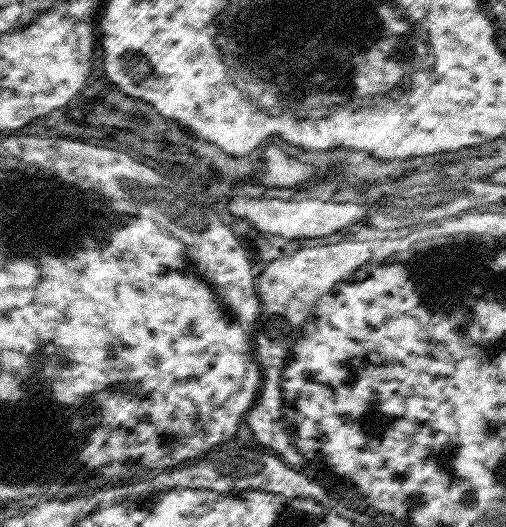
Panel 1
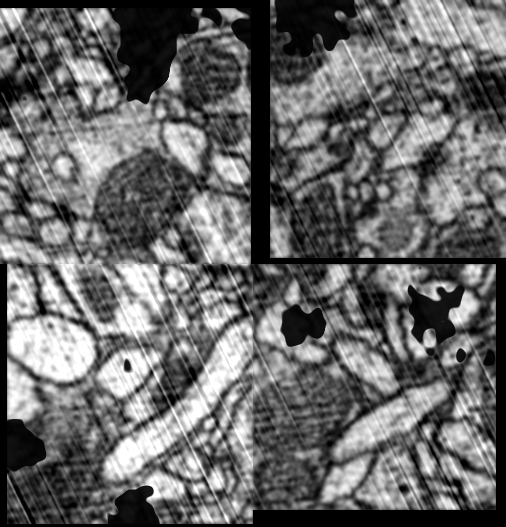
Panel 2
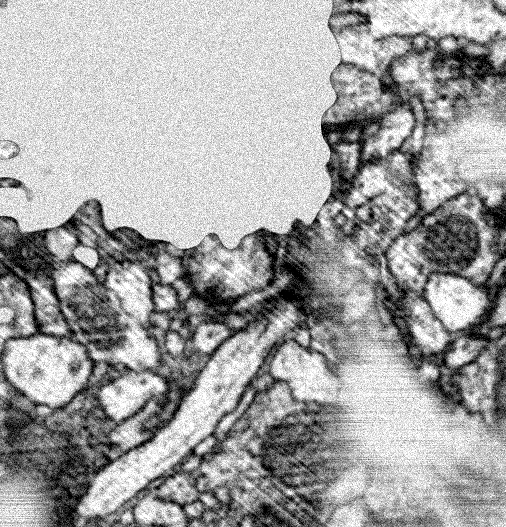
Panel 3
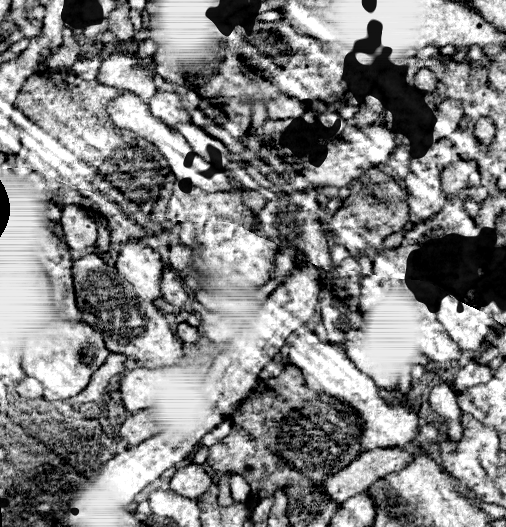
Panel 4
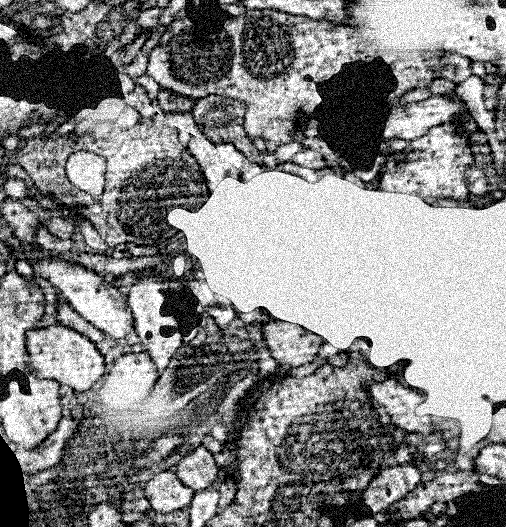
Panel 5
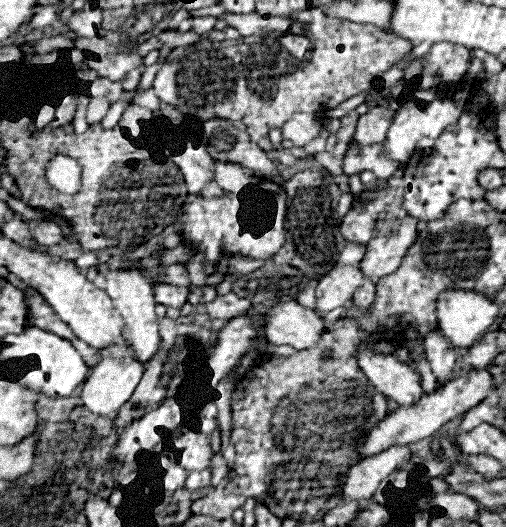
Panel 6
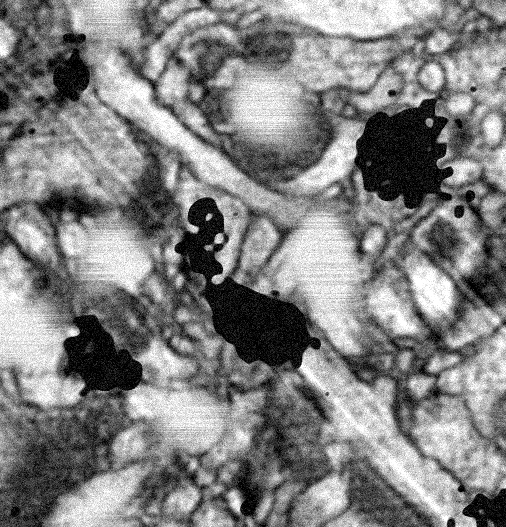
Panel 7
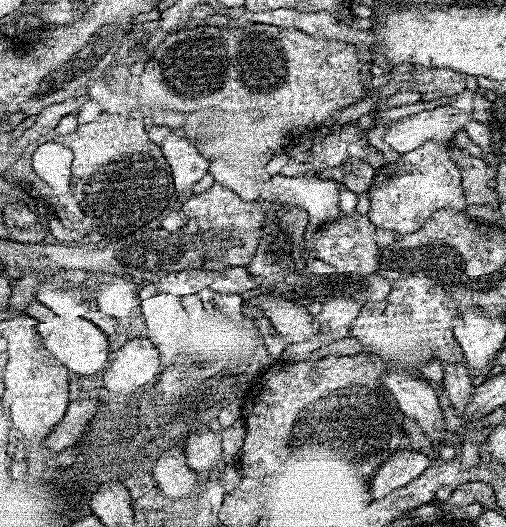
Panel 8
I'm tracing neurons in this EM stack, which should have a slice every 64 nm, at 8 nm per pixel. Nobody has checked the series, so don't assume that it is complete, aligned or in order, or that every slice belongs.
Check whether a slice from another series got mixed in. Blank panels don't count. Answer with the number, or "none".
1

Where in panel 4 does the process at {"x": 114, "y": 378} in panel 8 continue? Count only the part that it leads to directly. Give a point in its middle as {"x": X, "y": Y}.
{"x": 143, "y": 388}

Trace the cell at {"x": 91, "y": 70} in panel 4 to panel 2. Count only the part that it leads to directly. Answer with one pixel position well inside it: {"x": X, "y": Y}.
{"x": 86, "y": 97}

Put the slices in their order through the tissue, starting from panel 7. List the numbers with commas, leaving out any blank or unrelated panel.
7, 4, 3, 2, 6, 5, 8

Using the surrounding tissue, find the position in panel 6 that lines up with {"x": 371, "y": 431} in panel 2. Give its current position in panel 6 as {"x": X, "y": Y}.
{"x": 389, "y": 435}

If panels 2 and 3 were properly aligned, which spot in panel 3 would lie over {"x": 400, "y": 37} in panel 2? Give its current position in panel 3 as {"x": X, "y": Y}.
{"x": 384, "y": 26}

